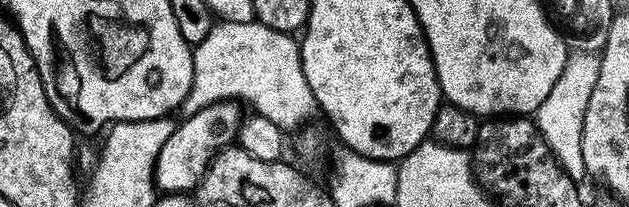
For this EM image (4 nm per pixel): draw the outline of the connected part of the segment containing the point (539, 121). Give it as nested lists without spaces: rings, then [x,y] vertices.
[[[578,52],[570,53],[565,60],[563,72],[551,88],[547,98],[535,113],[535,123],[546,144],[553,152],[553,156],[561,163],[561,169],[578,182],[586,179],[587,173],[583,166],[583,114],[587,114],[589,99],[597,84],[601,59],[596,53]]]

